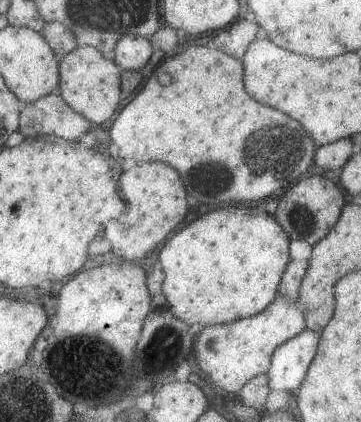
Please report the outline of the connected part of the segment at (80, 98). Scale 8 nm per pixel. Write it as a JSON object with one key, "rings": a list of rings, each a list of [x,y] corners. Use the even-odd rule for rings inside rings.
{"rings":[[[83,46],[68,53],[60,61],[60,85],[66,102],[98,128],[111,119],[123,99],[122,67],[113,57],[106,56],[95,46]]]}

